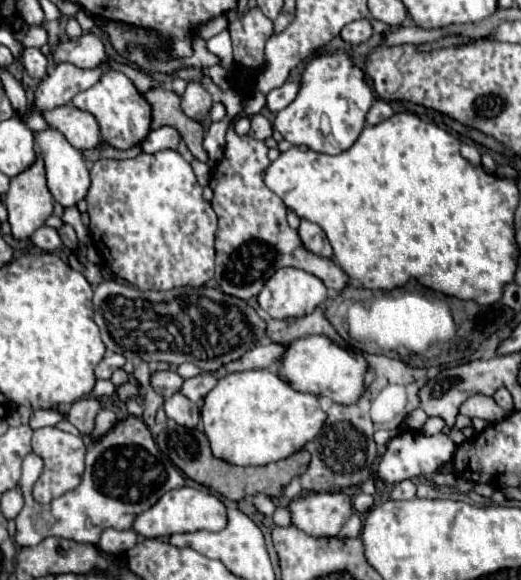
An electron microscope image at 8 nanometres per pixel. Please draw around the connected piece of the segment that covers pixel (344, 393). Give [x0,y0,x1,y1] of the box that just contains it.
[279,335,369,405]

